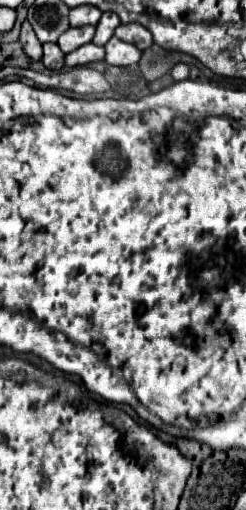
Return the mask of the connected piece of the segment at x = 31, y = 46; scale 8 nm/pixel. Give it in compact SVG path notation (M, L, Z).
M24 22L22 24L22 30L20 30L20 44L22 44L22 50L32 58L32 60L40 60L42 58L42 44L38 42L30 22Z

